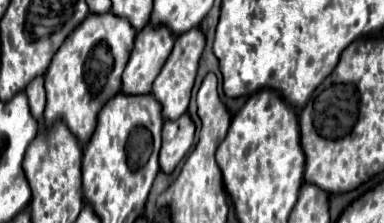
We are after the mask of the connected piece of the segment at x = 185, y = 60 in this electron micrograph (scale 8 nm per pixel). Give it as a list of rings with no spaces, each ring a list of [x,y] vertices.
[[[194,28],[194,30],[176,38],[174,50],[168,56],[168,60],[166,60],[166,64],[164,64],[162,72],[158,74],[158,78],[154,82],[154,88],[152,88],[154,98],[162,106],[164,120],[178,120],[188,110],[190,92],[192,92],[192,86],[194,86],[194,80],[196,80],[196,70],[198,70],[198,60],[200,60],[202,50],[204,50],[204,34],[198,28]]]

